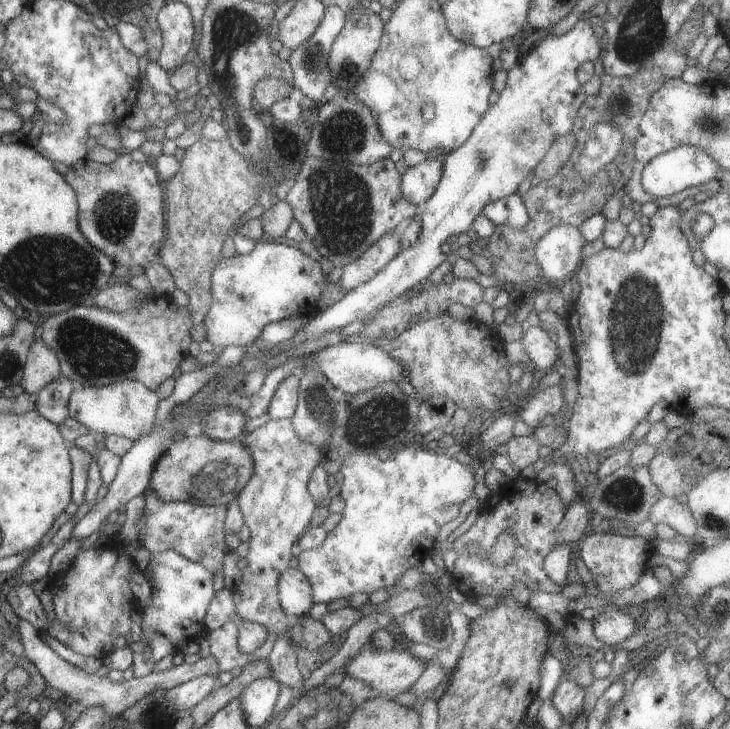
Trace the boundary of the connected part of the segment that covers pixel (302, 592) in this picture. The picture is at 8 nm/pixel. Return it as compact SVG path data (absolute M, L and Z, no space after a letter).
M287 567L277 580L277 598L283 614L303 616L313 604L310 581L297 568Z

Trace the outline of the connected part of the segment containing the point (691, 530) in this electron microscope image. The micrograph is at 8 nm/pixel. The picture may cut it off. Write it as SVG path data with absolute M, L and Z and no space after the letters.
M676 497L661 498L649 508L646 520L656 524L665 524L672 528L680 538L691 537L695 534L695 520L686 504L680 503Z

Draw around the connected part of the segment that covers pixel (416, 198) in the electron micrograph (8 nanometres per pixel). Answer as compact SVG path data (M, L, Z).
M427 158L424 162L408 167L401 175L401 196L409 204L420 207L435 190L441 173L442 164L434 158Z

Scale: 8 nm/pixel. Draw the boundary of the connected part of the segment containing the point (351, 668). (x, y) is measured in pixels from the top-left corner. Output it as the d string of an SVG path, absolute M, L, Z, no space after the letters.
M370 646L367 650L361 648L351 660L348 660L342 672L350 678L366 682L373 690L377 690L380 696L394 699L411 688L411 684L419 678L425 667L424 661L415 658L404 648L395 647L389 651L381 651Z

